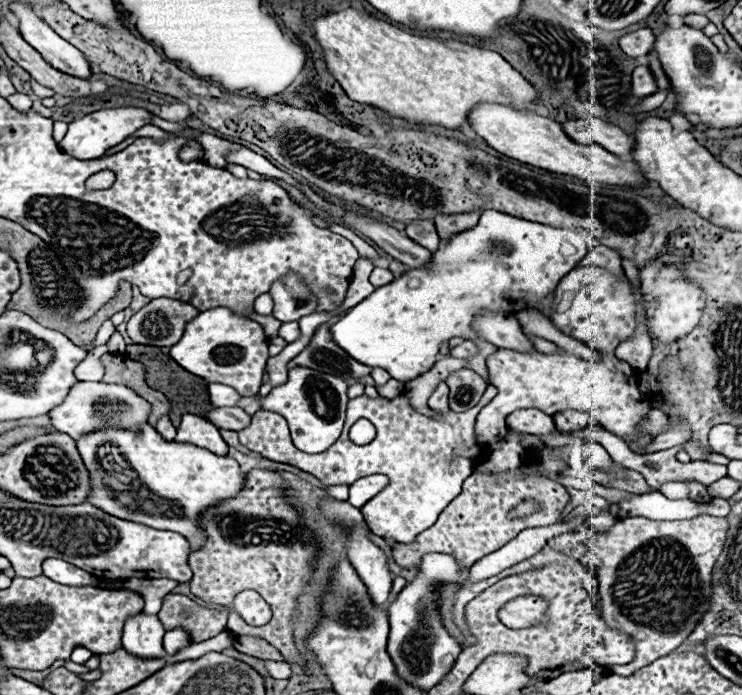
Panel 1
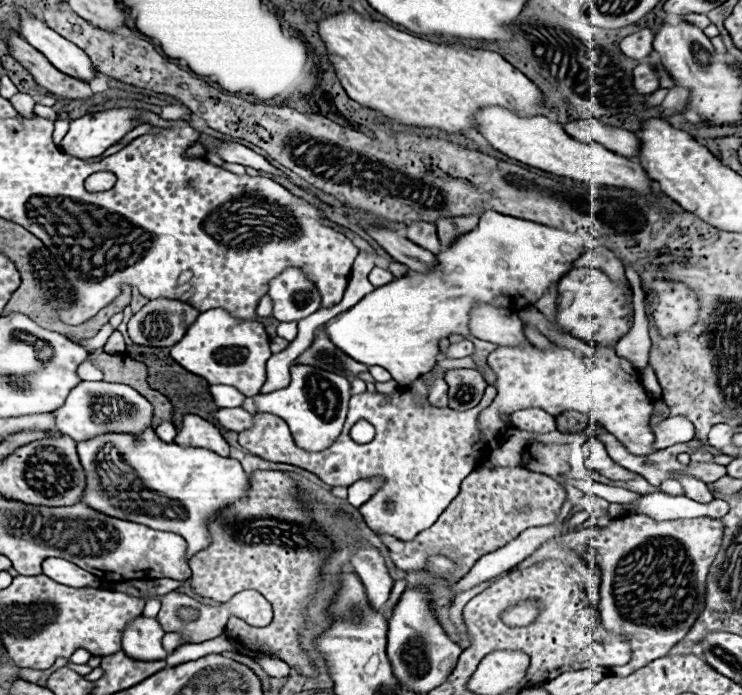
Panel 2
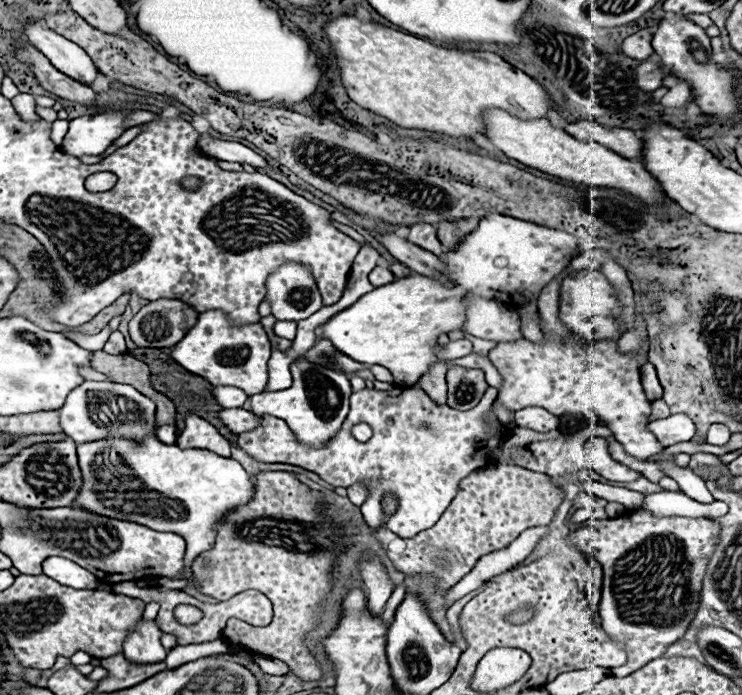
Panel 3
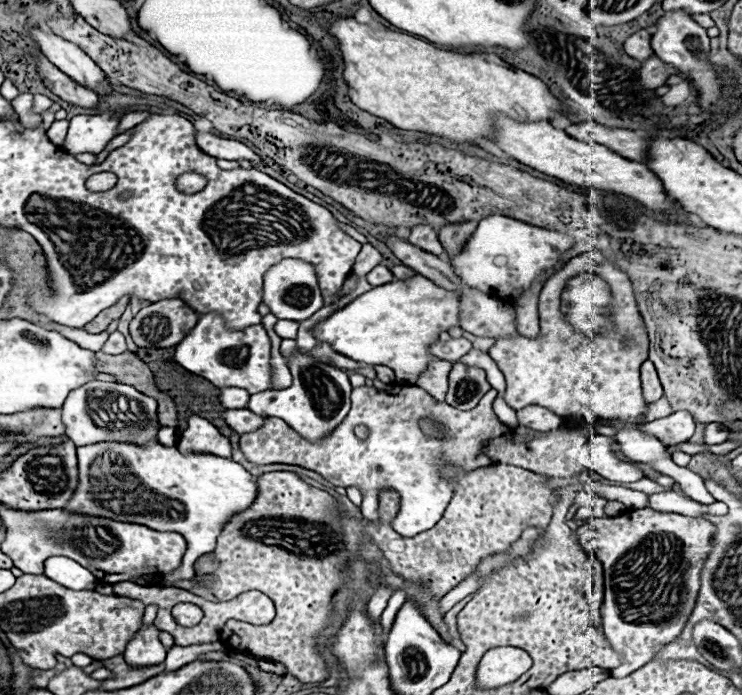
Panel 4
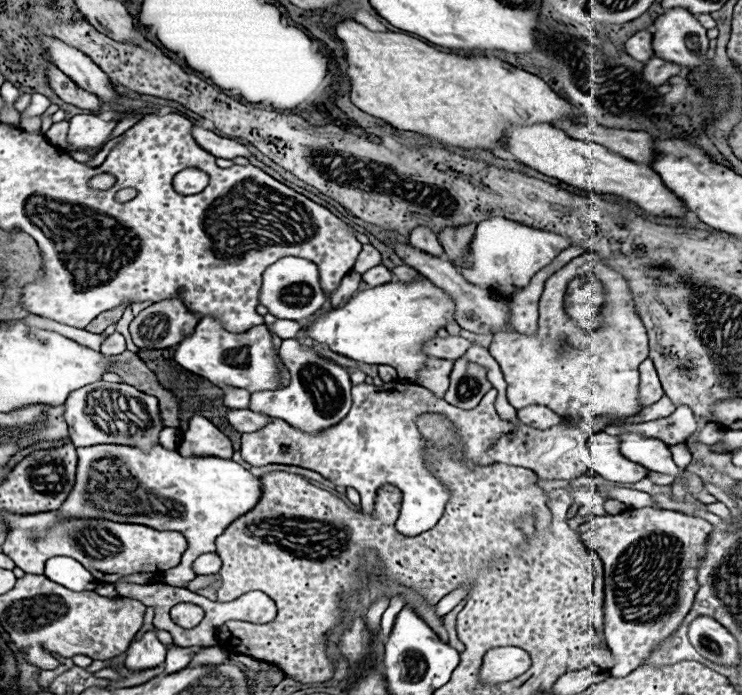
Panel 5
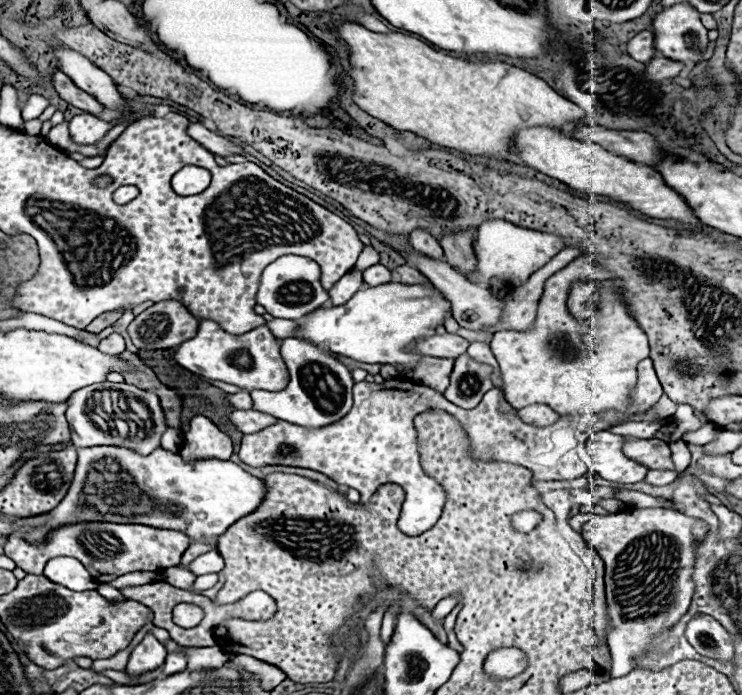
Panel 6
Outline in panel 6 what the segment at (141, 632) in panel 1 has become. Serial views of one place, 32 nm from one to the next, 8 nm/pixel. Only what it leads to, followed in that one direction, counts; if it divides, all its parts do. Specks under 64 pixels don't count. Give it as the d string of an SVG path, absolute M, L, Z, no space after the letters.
M146 634L144 640L132 650L126 672L130 676L140 676L146 672L152 672L156 668L160 668L166 660L166 648L162 642L158 642L154 636Z

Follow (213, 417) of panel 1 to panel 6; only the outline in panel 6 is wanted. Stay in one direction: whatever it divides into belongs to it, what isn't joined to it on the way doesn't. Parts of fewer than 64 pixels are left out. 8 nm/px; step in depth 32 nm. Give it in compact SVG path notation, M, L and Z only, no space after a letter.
M234 410L230 414L230 422L244 434L254 434L258 430L268 428L270 424L276 424L278 418L274 416L266 416L262 412L254 412L254 410Z

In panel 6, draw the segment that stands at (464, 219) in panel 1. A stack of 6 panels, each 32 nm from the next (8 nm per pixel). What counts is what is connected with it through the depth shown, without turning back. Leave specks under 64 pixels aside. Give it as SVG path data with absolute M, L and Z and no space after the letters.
M458 232L454 236L444 236L440 240L444 254L446 254L446 262L456 268L460 274L472 274L476 270L476 254L474 254L474 246L472 246L472 232Z

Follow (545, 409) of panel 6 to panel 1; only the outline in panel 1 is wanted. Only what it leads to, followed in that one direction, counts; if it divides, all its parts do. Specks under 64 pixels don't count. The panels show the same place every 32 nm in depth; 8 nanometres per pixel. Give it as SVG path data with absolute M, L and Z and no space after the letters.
M538 408L516 410L506 418L506 424L510 430L526 434L548 434L554 430L554 418Z

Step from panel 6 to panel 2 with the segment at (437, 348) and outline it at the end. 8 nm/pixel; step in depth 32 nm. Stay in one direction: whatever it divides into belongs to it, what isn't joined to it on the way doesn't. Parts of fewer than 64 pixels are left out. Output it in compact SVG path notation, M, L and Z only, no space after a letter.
M462 340L456 344L450 344L446 352L440 352L442 358L466 358L474 354L474 344L470 340Z

